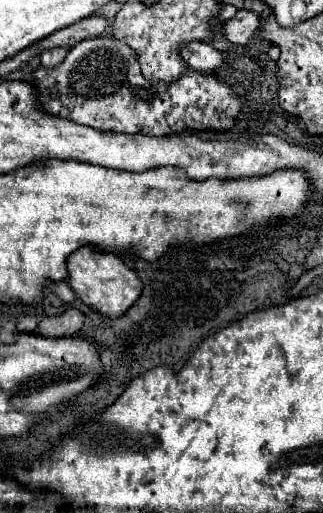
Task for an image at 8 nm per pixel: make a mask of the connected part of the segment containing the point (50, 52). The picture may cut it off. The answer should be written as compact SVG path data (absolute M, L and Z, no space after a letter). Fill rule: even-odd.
M56 46L56 48L48 48L48 50L44 50L42 52L42 66L44 68L54 68L54 66L58 66L62 60L64 60L64 56L66 56L66 52L68 52L68 48L60 48L60 46Z

